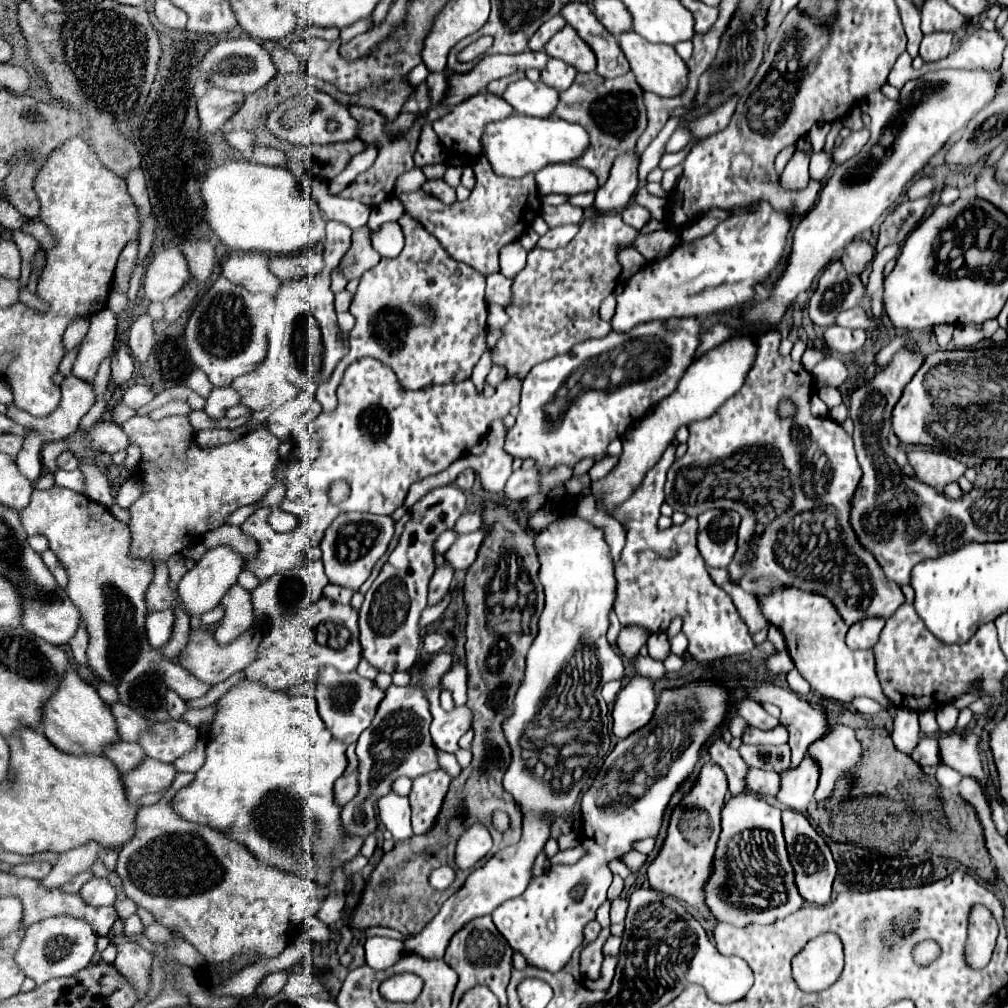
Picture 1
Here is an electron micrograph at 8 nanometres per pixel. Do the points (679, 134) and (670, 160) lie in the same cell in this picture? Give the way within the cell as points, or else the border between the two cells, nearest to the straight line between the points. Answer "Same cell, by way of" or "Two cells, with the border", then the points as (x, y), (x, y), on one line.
Two cells, with the border (666, 153), (679, 152), (685, 146), (687, 146), (693, 138)

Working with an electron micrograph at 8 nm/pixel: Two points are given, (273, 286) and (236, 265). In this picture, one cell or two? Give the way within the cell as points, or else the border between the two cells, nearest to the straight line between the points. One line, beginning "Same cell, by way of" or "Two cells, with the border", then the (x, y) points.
Same cell, by way of (253, 273)

